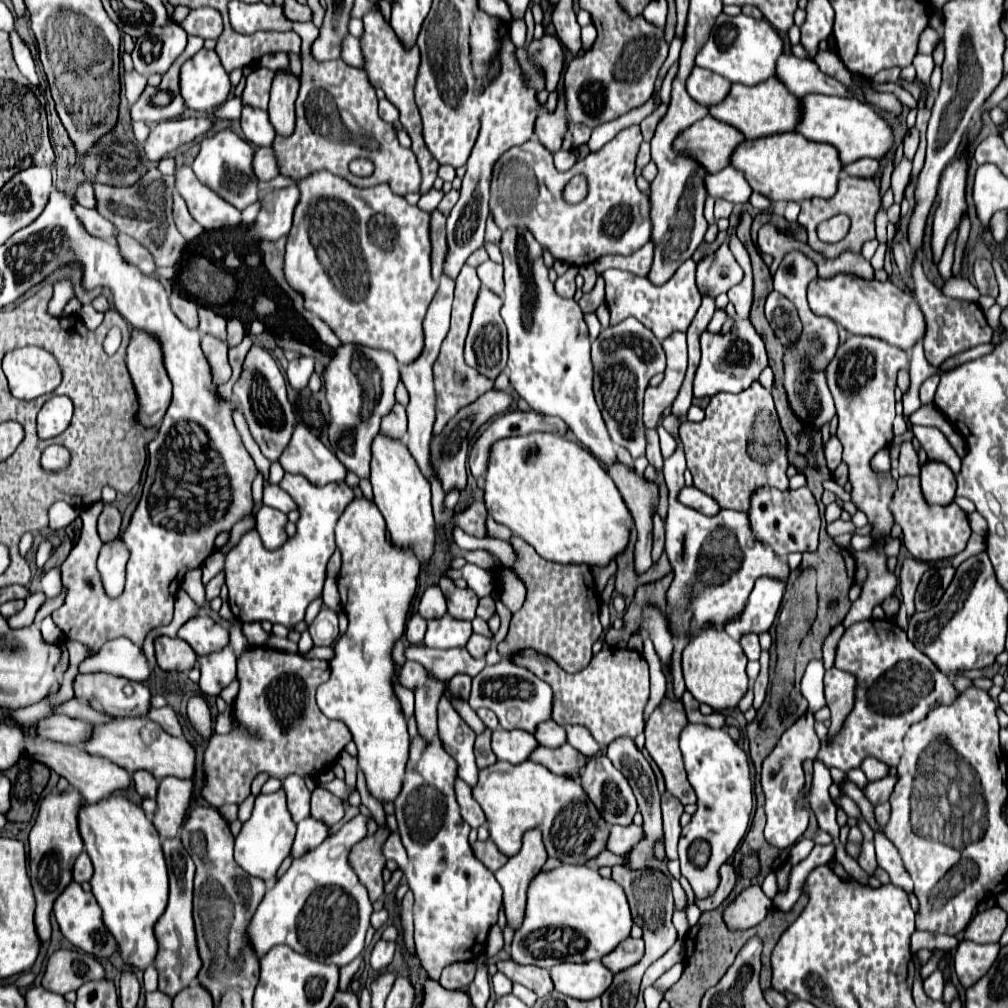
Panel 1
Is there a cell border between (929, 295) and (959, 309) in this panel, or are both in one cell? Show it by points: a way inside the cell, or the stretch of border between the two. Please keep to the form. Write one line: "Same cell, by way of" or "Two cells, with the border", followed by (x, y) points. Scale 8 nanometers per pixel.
Same cell, by way of (943, 301)

